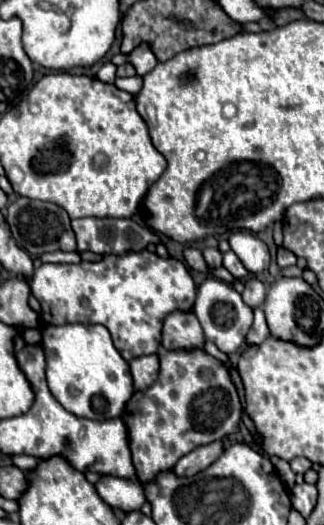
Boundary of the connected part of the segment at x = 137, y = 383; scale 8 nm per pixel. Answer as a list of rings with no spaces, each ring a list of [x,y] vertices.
[[[142,356],[142,358],[134,358],[130,360],[130,372],[134,378],[134,390],[146,390],[154,378],[158,378],[158,356]]]

